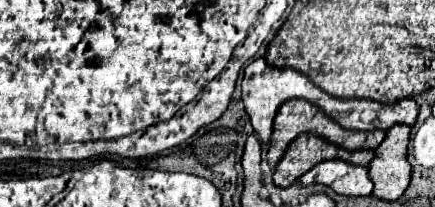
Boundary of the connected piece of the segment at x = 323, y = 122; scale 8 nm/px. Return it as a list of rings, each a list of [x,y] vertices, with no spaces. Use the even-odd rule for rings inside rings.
[[[288,100],[288,102],[282,104],[282,108],[278,110],[278,114],[274,118],[274,132],[272,132],[272,140],[270,140],[268,152],[266,152],[266,158],[268,158],[268,162],[270,162],[272,168],[276,168],[276,162],[280,162],[280,158],[284,156],[284,152],[292,144],[292,140],[296,140],[304,132],[316,134],[316,136],[328,140],[330,144],[340,146],[340,148],[346,148],[346,150],[374,150],[374,148],[378,148],[382,144],[382,140],[386,136],[386,132],[382,132],[382,130],[374,130],[374,132],[342,130],[336,122],[332,122],[322,110],[318,110],[310,102],[304,102],[304,100]]]

